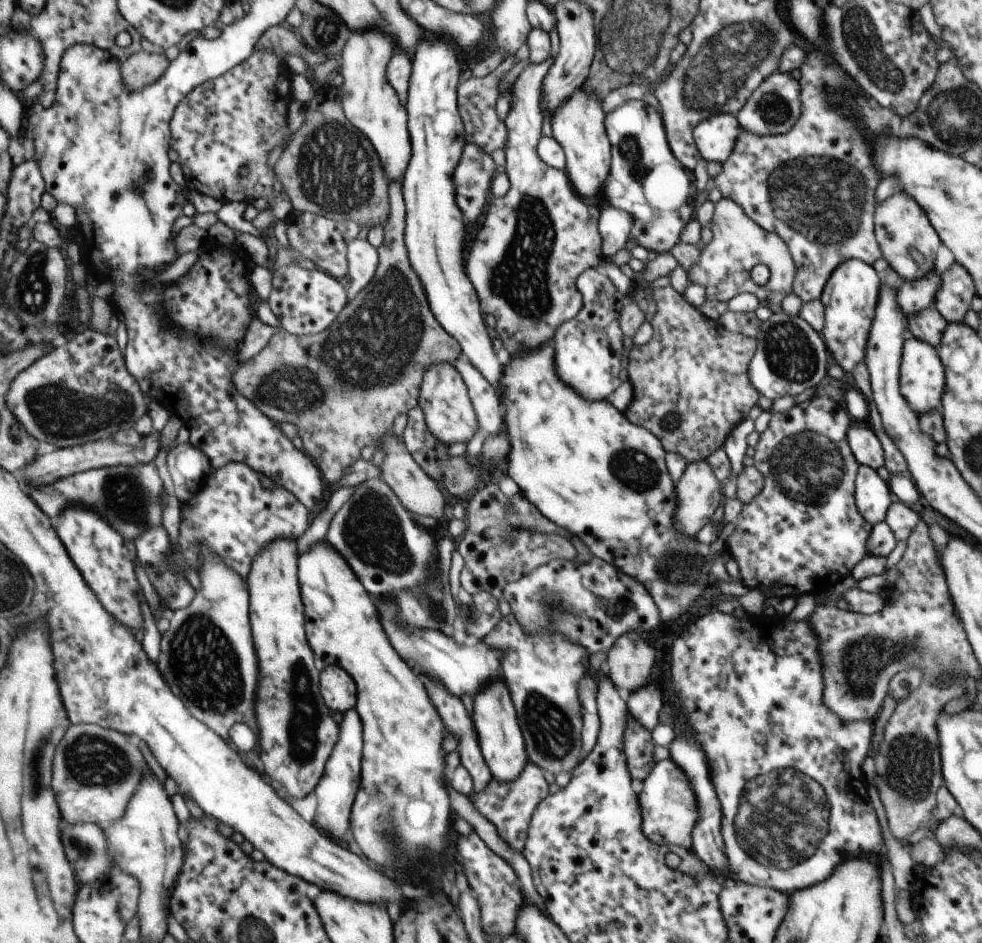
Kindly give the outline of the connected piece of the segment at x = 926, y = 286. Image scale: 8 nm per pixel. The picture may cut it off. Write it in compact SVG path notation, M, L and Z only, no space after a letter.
M927 274L927 278L919 278L919 282L903 282L897 288L897 304L905 318L907 314L933 306L935 298L939 296L939 286L943 286L943 278L937 274Z

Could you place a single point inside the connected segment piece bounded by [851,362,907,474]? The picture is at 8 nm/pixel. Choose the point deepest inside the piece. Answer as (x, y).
(894, 463)

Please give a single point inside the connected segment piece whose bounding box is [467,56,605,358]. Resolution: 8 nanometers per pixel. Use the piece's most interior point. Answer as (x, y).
(534, 242)

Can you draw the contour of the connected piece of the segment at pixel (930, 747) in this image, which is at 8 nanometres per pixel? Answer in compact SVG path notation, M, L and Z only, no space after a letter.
M921 682L915 690L909 692L907 698L897 702L891 718L883 728L879 752L873 752L873 788L877 800L885 810L887 828L891 836L903 846L909 846L905 838L909 838L909 834L913 834L917 826L931 818L931 810L935 806L935 790L939 788L939 782L945 784L945 780L941 780L943 772L939 772L939 732L935 730L935 720L939 718L939 712L949 700L961 698L963 694L965 688L959 684L939 690L929 686L927 682Z

